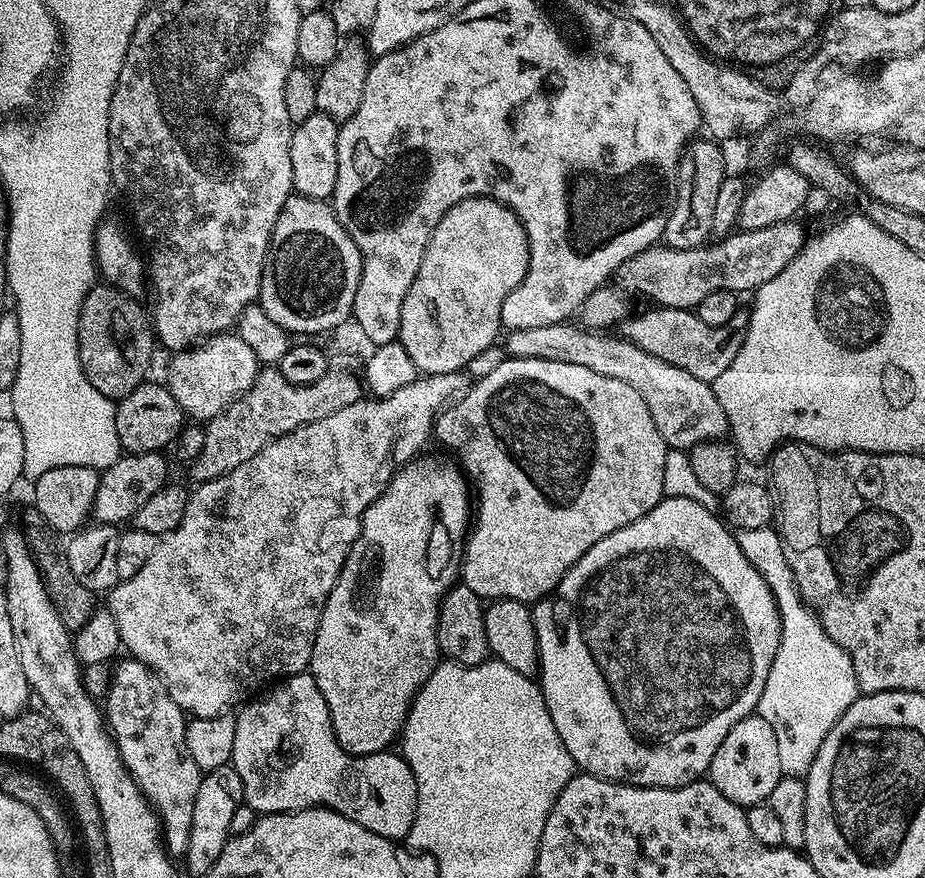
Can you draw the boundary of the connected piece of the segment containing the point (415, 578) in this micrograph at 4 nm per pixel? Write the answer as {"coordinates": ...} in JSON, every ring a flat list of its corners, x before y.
{"coordinates":[[419,460,403,465,394,473,392,480,385,486,384,493,364,511,364,517,360,519,360,537,354,542,354,546,338,574,338,582,334,586,334,590,330,590,330,598,326,598,322,618,318,622,318,634,314,638,310,674,314,678,314,682,318,682,318,690,322,690,322,694,326,698,326,706,332,715,334,734,338,738,342,750,348,752,350,756,369,756,375,752,383,752,391,745,388,744,391,740,393,743,399,737,413,698,426,682,426,678,430,678,430,674,442,660,436,637,440,602,451,590,453,584,457,583,460,576,462,545,470,531,470,521,474,516,474,500,470,495,469,481,459,467,451,468,448,464,431,464,428,460]]}

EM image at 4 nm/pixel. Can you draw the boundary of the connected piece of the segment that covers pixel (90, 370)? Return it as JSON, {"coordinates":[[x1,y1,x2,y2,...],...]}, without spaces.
{"coordinates":[[104,282,94,284,88,289,86,298,79,308,78,318,78,354,82,363,83,373,87,381,100,394,114,402,133,392,138,385,145,383,145,376,152,362,152,354,156,351,155,332,152,330,151,319,147,311,139,305,137,299,121,292,120,289]]}

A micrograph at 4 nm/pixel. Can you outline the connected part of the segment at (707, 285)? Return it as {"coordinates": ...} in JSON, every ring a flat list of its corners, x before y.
{"coordinates":[[790,219,786,222,778,222,774,226,766,226,762,230,750,230,749,232,736,230,724,239,711,243,710,248,701,246,690,250,678,250,667,246,653,246,645,252,638,253,634,258,630,258,616,271,615,287,624,294,633,292,636,296,649,296,653,305,662,308,687,308,689,310,694,310,698,302,702,302,706,294,714,294,714,290,730,290,737,294,755,293,756,289,770,282,770,278,778,278,778,274,782,274,782,270,786,270,786,266,794,262,794,258,800,252,802,235,800,236,800,228,796,223,795,219]]}

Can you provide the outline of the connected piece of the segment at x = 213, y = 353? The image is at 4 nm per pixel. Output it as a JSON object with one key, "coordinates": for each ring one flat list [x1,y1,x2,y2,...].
{"coordinates":[[235,334,210,336,183,352,175,353,171,359,166,387,185,417,192,422,207,422,221,416,237,398,250,390,250,386,254,386,254,378,262,367,254,350]]}

